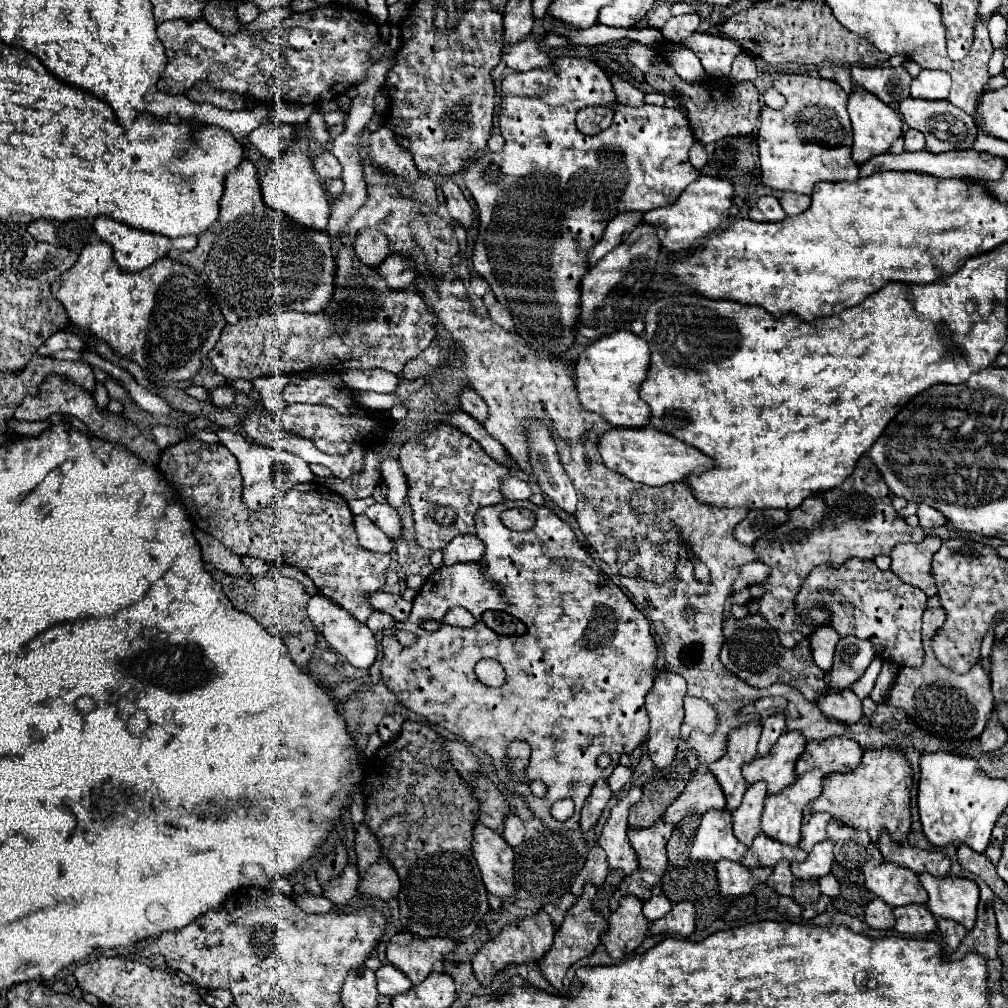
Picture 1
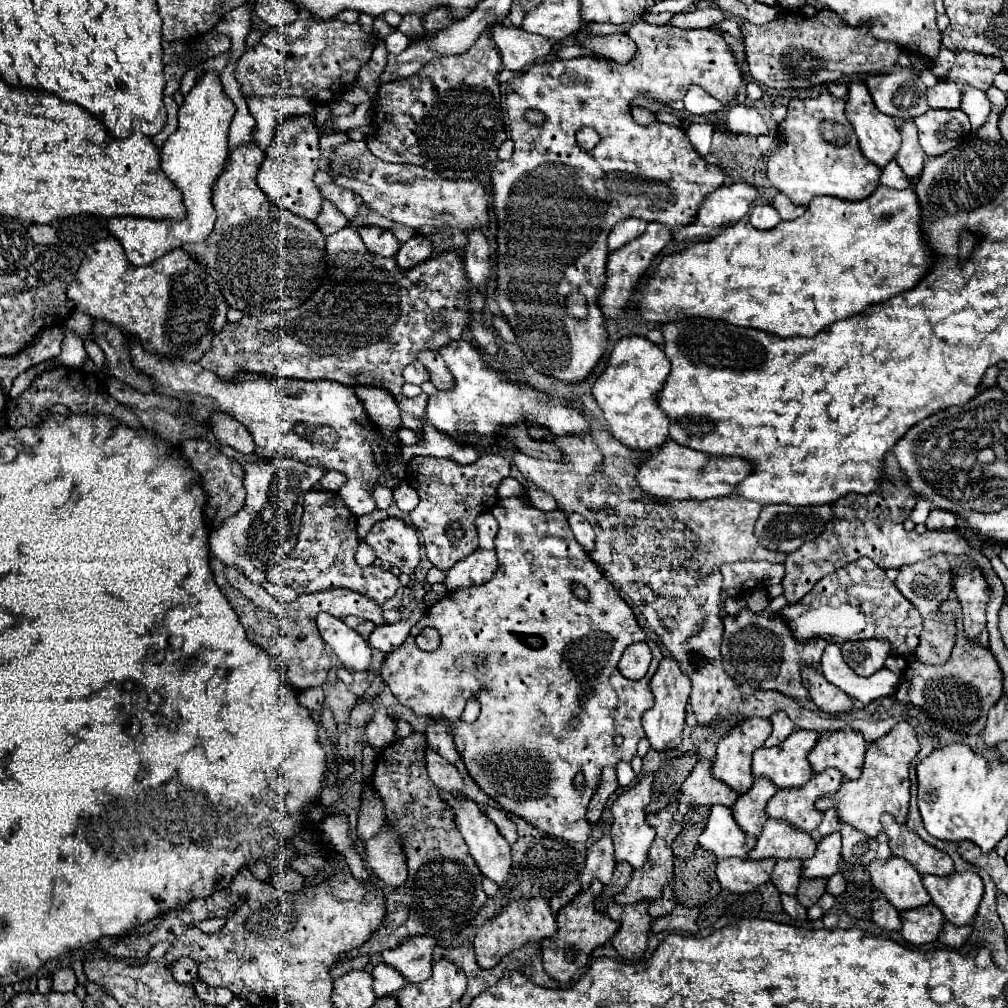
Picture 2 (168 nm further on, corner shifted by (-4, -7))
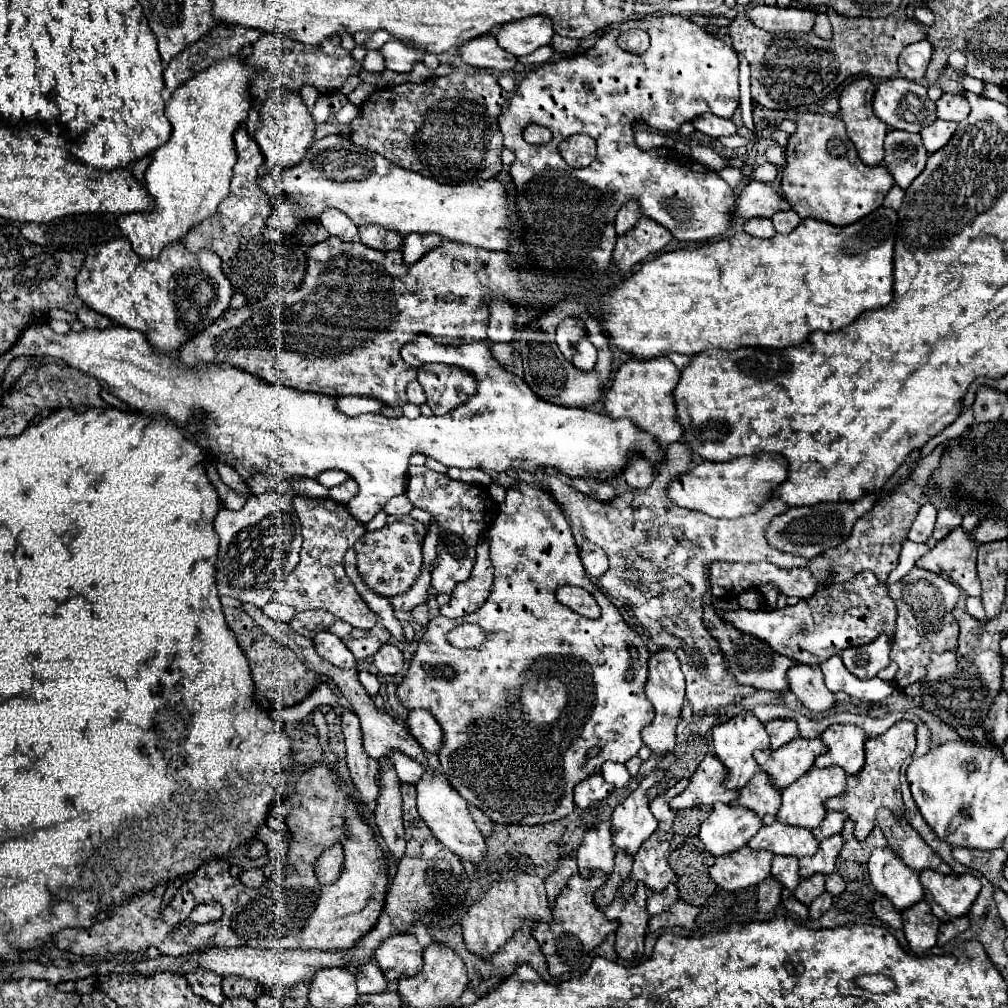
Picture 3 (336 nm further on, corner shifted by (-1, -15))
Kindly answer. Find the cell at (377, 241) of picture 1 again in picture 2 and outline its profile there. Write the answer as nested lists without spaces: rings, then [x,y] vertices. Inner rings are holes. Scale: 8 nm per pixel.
[[[361,225],[359,235],[371,253],[381,257],[393,257],[399,251],[399,241],[389,229],[381,229],[375,225]]]

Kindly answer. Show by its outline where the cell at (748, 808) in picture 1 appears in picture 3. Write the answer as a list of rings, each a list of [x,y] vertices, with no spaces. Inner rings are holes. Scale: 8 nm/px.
[[[758,771],[740,791],[736,805],[752,809],[764,825],[770,825],[780,807],[780,791],[774,791],[774,787],[766,783],[766,775],[760,775]]]

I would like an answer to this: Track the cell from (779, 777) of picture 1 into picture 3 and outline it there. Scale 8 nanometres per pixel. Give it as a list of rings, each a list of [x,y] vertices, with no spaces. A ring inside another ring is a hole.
[[[794,739],[780,749],[756,751],[754,759],[762,773],[772,779],[772,787],[784,789],[792,785],[798,777],[808,773],[818,755],[826,753],[826,745],[820,739]]]

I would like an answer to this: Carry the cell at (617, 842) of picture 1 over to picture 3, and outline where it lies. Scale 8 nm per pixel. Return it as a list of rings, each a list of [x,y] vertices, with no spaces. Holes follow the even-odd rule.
[[[661,769],[648,775],[634,793],[630,793],[624,803],[620,803],[612,813],[612,845],[614,851],[624,851],[626,855],[634,855],[640,845],[656,831],[658,821],[648,809],[646,791],[664,776]]]

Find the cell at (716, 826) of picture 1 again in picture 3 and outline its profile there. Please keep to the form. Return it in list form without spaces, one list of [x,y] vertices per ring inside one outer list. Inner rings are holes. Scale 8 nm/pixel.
[[[716,803],[708,819],[700,825],[698,837],[714,857],[720,857],[742,849],[760,827],[762,823],[752,811]]]

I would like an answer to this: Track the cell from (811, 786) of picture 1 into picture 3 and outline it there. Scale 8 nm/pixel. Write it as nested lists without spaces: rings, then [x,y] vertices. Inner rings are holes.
[[[812,767],[806,775],[802,775],[798,781],[794,781],[790,787],[782,791],[782,805],[776,813],[776,821],[804,829],[816,829],[826,817],[824,801],[838,797],[844,791],[844,785],[846,785],[846,773],[840,767],[824,767],[824,769]]]

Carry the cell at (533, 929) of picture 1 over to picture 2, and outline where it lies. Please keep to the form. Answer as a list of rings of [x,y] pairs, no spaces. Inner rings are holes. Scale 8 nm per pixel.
[[[533,897],[533,899],[517,899],[517,901],[511,901],[511,903],[507,903],[503,907],[501,913],[497,913],[493,919],[485,921],[483,927],[477,931],[477,935],[473,939],[477,963],[483,969],[491,969],[493,965],[499,963],[501,957],[505,957],[513,949],[521,947],[521,943],[525,945],[529,941],[539,941],[543,937],[553,935],[555,931],[557,931],[557,923],[555,923],[555,915],[549,909],[547,899]]]

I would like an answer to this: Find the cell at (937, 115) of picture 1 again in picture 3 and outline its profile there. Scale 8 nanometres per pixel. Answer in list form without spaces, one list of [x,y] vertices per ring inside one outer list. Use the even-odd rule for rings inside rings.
[[[936,119],[932,125],[924,127],[920,131],[920,135],[922,135],[922,143],[924,143],[926,151],[934,153],[940,147],[944,147],[950,141],[950,137],[954,135],[954,131],[956,131],[956,123],[940,121],[940,119]]]

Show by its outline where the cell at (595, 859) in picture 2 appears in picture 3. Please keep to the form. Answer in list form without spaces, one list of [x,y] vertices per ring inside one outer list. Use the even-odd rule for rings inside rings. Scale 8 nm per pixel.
[[[600,823],[584,835],[584,841],[578,849],[578,869],[584,879],[602,871],[604,875],[612,873],[614,853],[610,839],[610,823]]]

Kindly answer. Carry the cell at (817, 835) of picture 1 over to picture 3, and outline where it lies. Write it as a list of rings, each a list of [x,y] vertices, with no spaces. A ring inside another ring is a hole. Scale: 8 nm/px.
[[[830,811],[826,815],[826,819],[820,823],[820,827],[816,827],[812,833],[814,833],[814,837],[818,841],[822,841],[826,837],[832,837],[832,835],[838,835],[842,831],[842,825],[844,825],[846,819],[848,819],[846,813],[842,813],[842,811]]]

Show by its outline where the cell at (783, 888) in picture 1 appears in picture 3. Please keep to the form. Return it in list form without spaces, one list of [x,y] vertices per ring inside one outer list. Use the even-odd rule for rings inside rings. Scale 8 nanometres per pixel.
[[[774,857],[772,877],[776,881],[780,881],[788,891],[794,891],[798,887],[798,883],[800,883],[798,857]]]

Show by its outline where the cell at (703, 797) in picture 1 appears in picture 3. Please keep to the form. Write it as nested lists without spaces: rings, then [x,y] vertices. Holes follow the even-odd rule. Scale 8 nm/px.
[[[706,755],[692,775],[688,787],[674,799],[670,799],[670,807],[674,811],[684,811],[696,805],[714,805],[718,801],[732,803],[738,793],[722,787],[722,779],[726,777],[726,769],[714,755]]]

